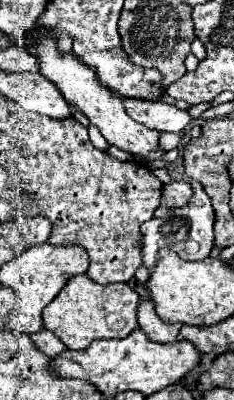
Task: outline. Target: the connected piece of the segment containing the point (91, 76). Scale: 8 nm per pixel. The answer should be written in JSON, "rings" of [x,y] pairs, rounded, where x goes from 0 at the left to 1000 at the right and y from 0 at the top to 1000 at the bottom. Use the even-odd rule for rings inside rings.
{"rings":[[[188,85],[188,90],[162,90],[154,110],[111,120],[128,135],[145,135],[162,150],[171,150],[171,185],[188,185],[197,195],[214,195],[248,225],[265,230],[274,250],[333,265],[368,295],[385,300],[385,310],[419,315],[419,325],[436,330],[436,340],[462,350],[462,360],[479,365],[504,365],[538,380],[556,380],[564,390],[590,390],[624,405],[658,405],[692,390],[709,390],[709,375],[684,370],[684,335],[667,325],[641,325],[632,315],[607,315],[598,305],[573,305],[538,280],[530,280],[530,265],[521,265],[521,245],[513,235],[487,235],[470,220],[436,215],[419,200],[410,200],[410,180],[350,160],[316,135],[274,135],[256,140],[239,130],[239,100],[222,95],[222,85]]]}

